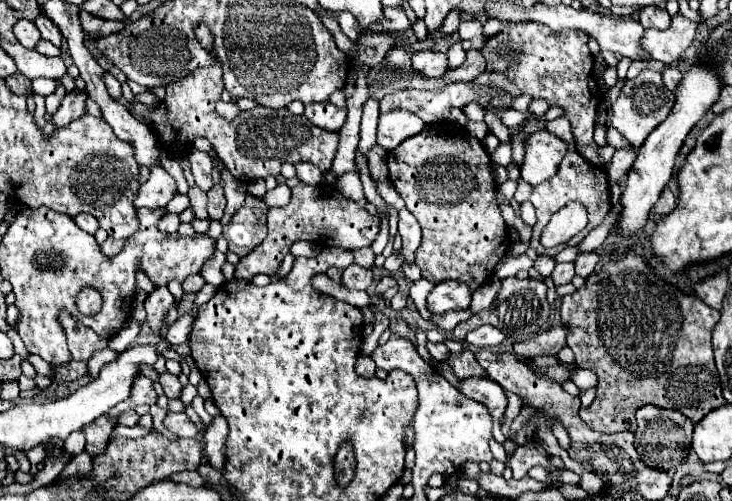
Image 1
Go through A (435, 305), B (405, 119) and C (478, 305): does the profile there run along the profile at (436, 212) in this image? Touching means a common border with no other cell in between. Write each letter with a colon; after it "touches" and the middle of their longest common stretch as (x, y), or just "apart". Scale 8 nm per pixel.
A: touches (458, 280)
B: touches (407, 138)
C: touches (484, 283)

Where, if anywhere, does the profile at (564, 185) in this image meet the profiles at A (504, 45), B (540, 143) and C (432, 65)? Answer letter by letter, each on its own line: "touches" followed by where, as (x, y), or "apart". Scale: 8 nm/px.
A: touches (575, 146)
B: touches (562, 157)
C: apart

